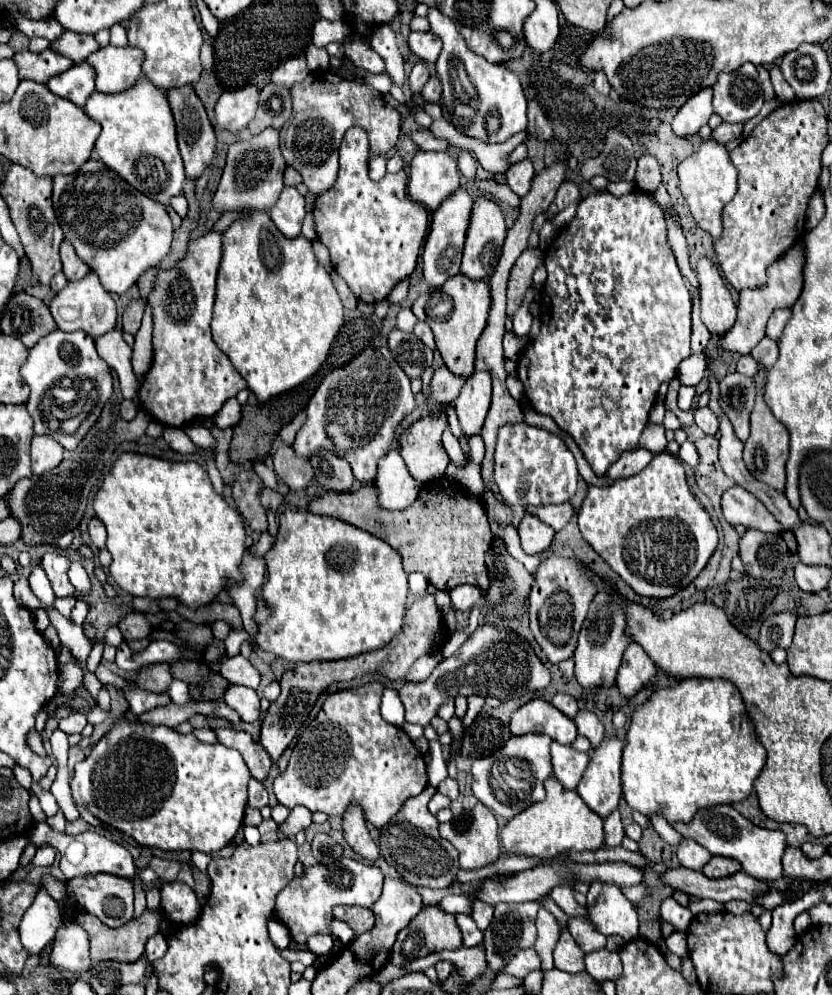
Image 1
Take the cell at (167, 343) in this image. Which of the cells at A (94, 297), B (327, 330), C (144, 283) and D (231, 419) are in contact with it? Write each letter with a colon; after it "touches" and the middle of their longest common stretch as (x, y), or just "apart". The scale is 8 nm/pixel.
A: apart
B: touches (211, 318)
C: touches (151, 285)
D: touches (224, 403)

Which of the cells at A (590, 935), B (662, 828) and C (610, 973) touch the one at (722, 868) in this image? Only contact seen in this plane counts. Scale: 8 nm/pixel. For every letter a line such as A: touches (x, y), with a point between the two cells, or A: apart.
A: apart
B: apart
C: apart

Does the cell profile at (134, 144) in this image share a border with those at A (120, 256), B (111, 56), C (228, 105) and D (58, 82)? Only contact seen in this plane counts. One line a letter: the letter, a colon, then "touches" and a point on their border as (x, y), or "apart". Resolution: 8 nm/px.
A: touches (128, 182)
B: touches (121, 91)
C: apart
D: touches (89, 97)

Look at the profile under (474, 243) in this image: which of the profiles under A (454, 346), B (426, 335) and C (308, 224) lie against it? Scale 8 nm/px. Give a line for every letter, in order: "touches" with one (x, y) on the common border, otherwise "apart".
A: touches (472, 279)
B: apart
C: apart

